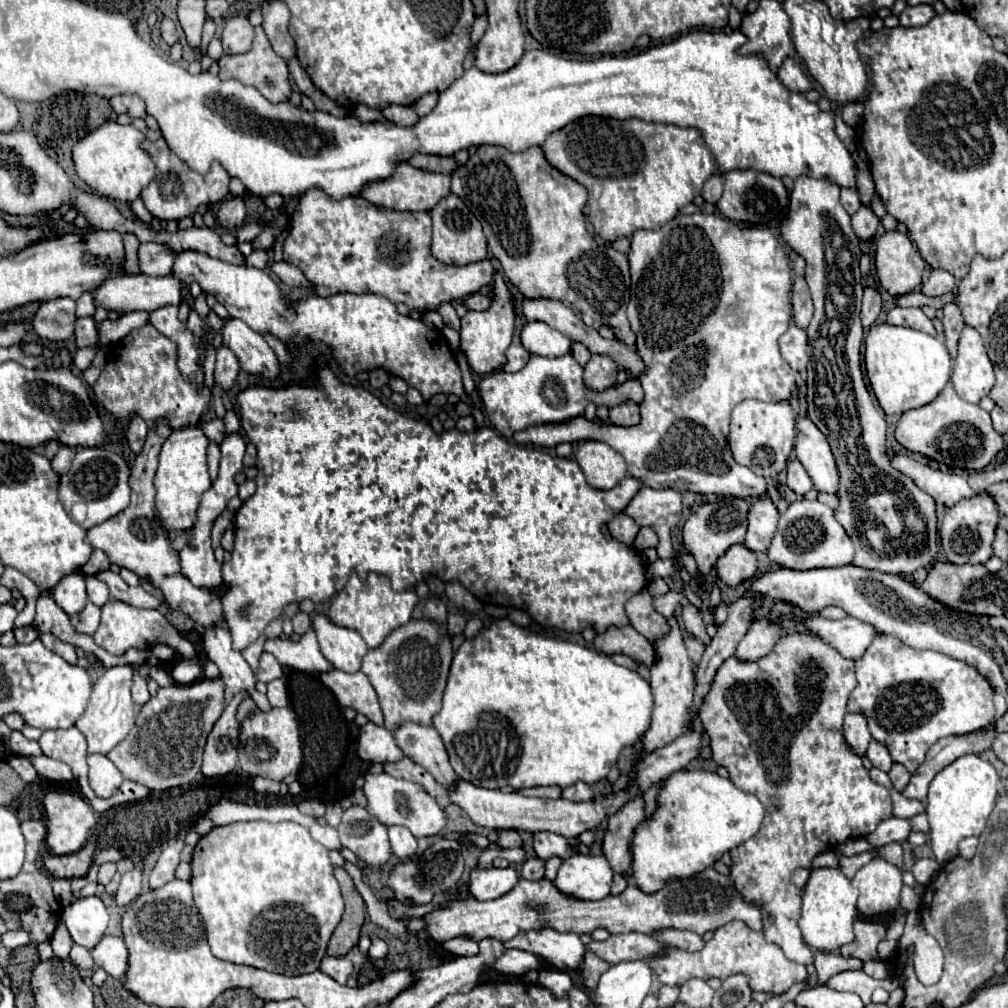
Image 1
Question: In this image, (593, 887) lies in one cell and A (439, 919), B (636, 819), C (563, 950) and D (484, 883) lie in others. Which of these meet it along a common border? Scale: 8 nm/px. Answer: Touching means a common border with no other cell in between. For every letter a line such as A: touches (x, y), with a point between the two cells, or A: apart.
A: touches (575, 896)
B: touches (608, 862)
C: apart
D: apart

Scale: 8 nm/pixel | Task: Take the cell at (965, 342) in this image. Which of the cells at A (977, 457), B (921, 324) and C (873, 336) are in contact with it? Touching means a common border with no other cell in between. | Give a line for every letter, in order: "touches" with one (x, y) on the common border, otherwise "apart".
A: touches (960, 396)
B: apart
C: touches (951, 371)

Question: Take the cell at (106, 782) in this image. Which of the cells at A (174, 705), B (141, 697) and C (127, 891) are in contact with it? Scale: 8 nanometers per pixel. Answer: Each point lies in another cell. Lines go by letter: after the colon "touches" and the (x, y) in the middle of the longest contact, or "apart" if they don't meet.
A: touches (115, 766)
B: apart
C: apart

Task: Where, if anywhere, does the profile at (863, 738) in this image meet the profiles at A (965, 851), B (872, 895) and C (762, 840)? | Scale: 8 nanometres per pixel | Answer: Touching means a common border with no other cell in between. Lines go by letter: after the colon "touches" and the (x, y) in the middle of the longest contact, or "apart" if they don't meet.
A: apart
B: apart
C: touches (846, 739)

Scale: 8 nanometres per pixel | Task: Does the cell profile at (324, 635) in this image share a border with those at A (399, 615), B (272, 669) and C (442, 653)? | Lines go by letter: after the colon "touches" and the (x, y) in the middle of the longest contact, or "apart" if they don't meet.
A: touches (349, 628)
B: apart
C: touches (362, 659)

